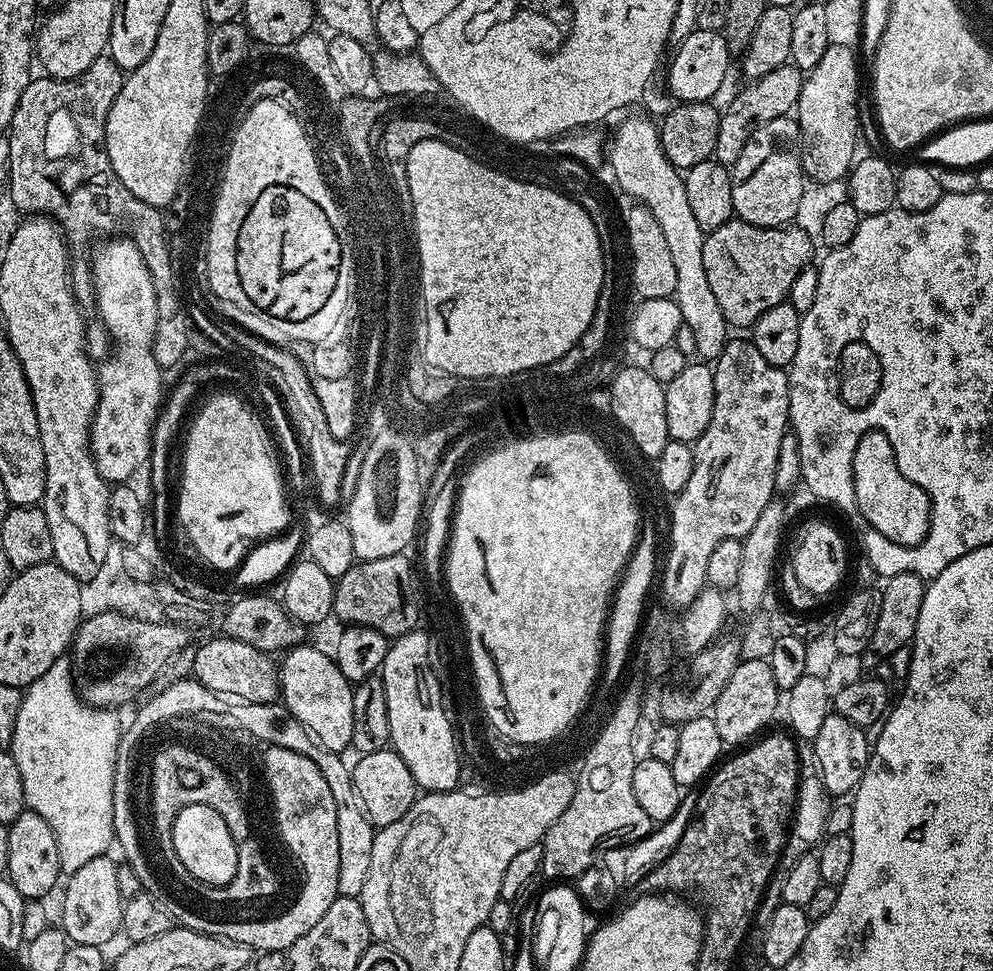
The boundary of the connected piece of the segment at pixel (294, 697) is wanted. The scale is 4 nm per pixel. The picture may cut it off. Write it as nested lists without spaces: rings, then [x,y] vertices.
[[[311,643],[297,644],[287,649],[279,661],[280,696],[285,708],[298,718],[298,722],[326,750],[341,752],[352,747],[354,734],[353,685],[338,670],[335,659],[320,648],[311,648]]]

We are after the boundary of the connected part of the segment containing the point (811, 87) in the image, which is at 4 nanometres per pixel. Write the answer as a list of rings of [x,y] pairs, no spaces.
[[[829,44],[826,54],[822,54],[821,60],[818,61],[818,66],[814,66],[814,70],[807,73],[804,85],[802,86],[802,94],[798,98],[794,109],[794,119],[800,125],[800,136],[802,141],[804,140],[804,156],[802,152],[804,175],[809,181],[815,182],[818,185],[845,179],[848,173],[852,171],[852,165],[858,156],[858,151],[856,152],[856,135],[860,132],[860,68],[856,65],[856,52],[857,49],[855,47]]]

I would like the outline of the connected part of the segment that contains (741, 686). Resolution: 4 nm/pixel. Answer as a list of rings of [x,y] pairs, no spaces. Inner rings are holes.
[[[741,659],[734,674],[730,674],[730,682],[726,682],[726,690],[722,690],[722,694],[718,694],[718,702],[710,715],[714,726],[718,726],[721,741],[725,745],[736,744],[739,740],[747,741],[764,730],[759,730],[759,728],[764,728],[771,722],[772,715],[775,714],[779,704],[781,707],[782,693],[779,686],[776,685],[774,670],[770,670],[767,659]]]

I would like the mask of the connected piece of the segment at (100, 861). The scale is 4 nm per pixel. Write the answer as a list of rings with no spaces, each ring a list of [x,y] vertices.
[[[105,854],[86,862],[79,870],[74,870],[67,877],[68,885],[64,888],[64,905],[60,908],[60,920],[64,933],[68,935],[73,945],[82,946],[105,946],[110,938],[121,931],[122,910],[124,909],[125,898],[118,890],[118,864],[111,860],[111,855]]]

